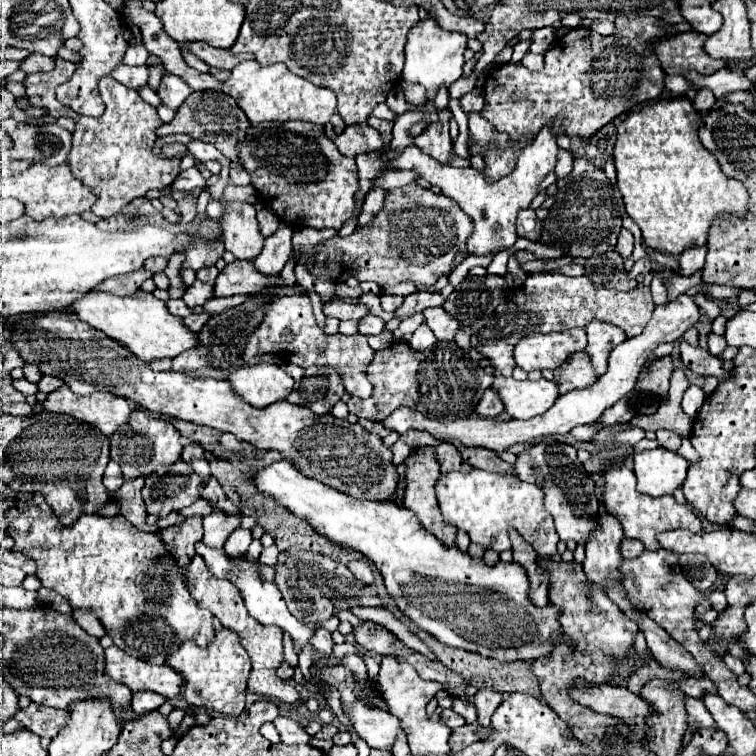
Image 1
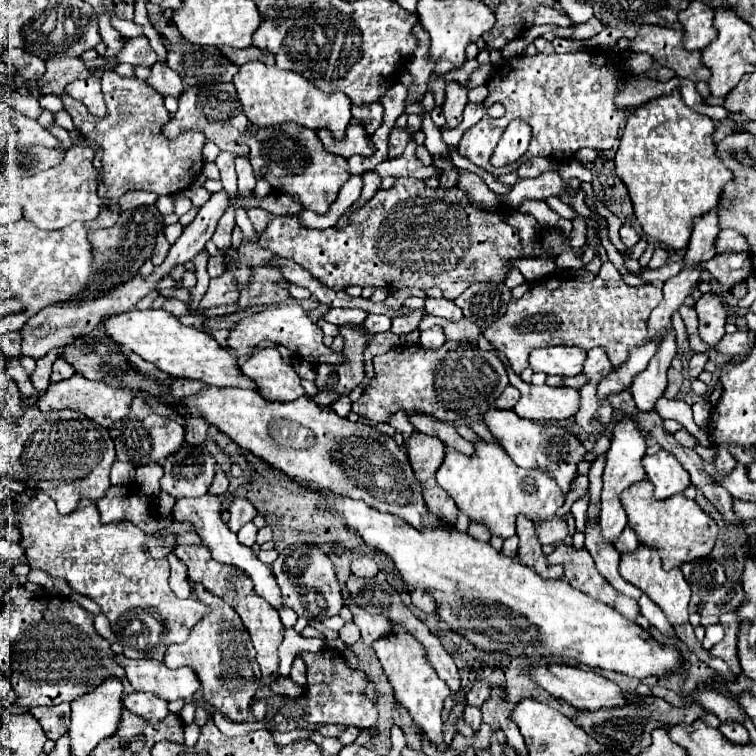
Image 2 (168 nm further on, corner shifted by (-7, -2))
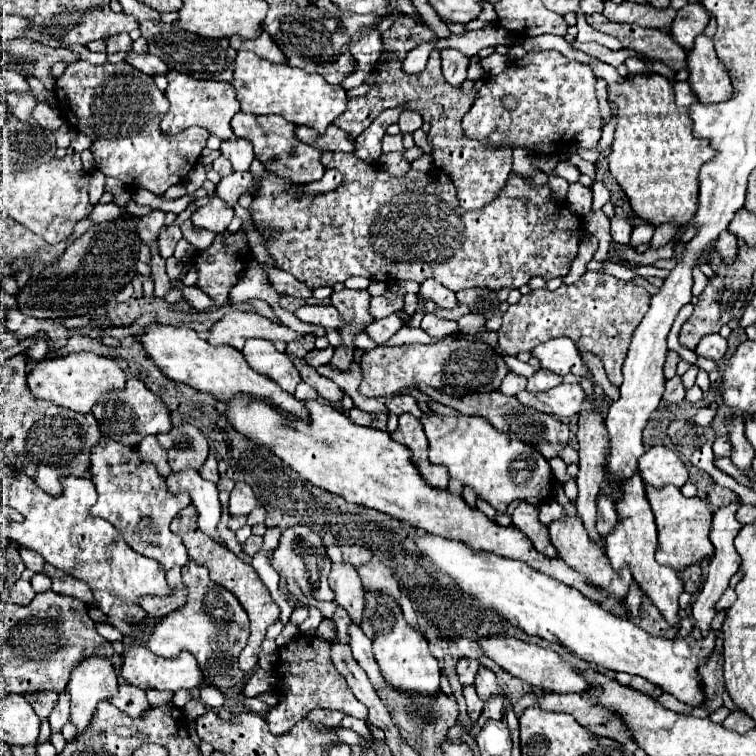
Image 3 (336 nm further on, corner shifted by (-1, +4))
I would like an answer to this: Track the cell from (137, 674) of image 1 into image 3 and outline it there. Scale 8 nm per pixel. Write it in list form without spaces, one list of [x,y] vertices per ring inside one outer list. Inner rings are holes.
[[[130,646],[128,652],[124,654],[124,664],[122,664],[122,678],[140,690],[180,690],[180,688],[196,688],[202,682],[202,670],[194,656],[190,652],[180,652],[176,658],[160,658],[152,654],[146,646]]]

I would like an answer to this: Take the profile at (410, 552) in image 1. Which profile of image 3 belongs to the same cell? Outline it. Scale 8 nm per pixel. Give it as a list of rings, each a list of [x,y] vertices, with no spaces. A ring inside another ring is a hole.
[[[410,530],[410,536],[418,544],[420,552],[430,558],[434,566],[438,566],[438,570],[458,582],[464,594],[480,600],[482,606],[496,610],[526,634],[540,636],[548,642],[560,642],[568,652],[574,652],[578,658],[596,666],[642,676],[654,686],[662,688],[662,692],[672,694],[676,700],[688,706],[696,708],[704,704],[706,694],[698,676],[698,668],[710,658],[716,632],[710,632],[706,638],[702,638],[698,628],[692,628],[686,638],[656,638],[634,622],[608,614],[608,610],[588,600],[578,590],[532,570],[520,560],[506,560],[490,552],[478,552],[462,542],[440,536],[422,536],[416,530]]]

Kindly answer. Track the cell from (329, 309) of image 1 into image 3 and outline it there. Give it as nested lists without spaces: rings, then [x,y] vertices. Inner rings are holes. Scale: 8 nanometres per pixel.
[[[328,304],[328,306],[300,306],[294,316],[302,322],[310,322],[310,324],[316,324],[316,326],[322,326],[322,328],[340,328],[344,324],[342,316],[338,314],[338,310]]]

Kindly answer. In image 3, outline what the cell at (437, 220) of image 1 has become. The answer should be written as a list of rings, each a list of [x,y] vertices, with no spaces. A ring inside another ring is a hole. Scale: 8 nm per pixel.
[[[322,152],[322,164],[326,166],[326,170],[336,168],[336,170],[342,172],[342,176],[344,176],[342,184],[336,190],[326,192],[326,194],[316,194],[316,196],[304,196],[298,190],[298,184],[294,184],[292,180],[286,180],[286,178],[280,178],[276,174],[266,172],[264,176],[254,178],[256,184],[258,184],[258,190],[254,192],[254,200],[252,200],[250,208],[248,208],[250,214],[252,214],[252,220],[254,220],[257,230],[266,244],[266,249],[272,254],[276,264],[282,270],[290,272],[300,282],[304,282],[306,286],[310,286],[310,288],[334,286],[336,282],[344,282],[348,276],[366,276],[370,280],[378,280],[378,282],[384,282],[384,284],[390,284],[394,280],[414,280],[414,282],[422,284],[426,278],[438,278],[438,282],[442,282],[446,288],[450,288],[454,292],[464,290],[464,288],[488,288],[488,290],[496,290],[496,292],[502,290],[502,288],[520,288],[520,286],[528,284],[530,278],[534,278],[534,276],[542,276],[544,280],[566,276],[568,270],[570,270],[572,260],[578,254],[580,240],[584,236],[584,226],[580,226],[582,218],[576,216],[568,208],[566,202],[556,200],[552,196],[552,190],[550,190],[548,184],[544,184],[542,188],[536,188],[536,186],[530,184],[528,178],[524,178],[520,174],[514,174],[514,172],[510,172],[510,178],[506,180],[506,186],[500,190],[500,194],[490,204],[486,204],[482,210],[462,210],[460,204],[458,204],[458,198],[456,198],[454,182],[450,180],[450,176],[446,172],[442,172],[438,168],[430,170],[430,174],[410,170],[406,176],[396,178],[396,176],[390,176],[384,170],[380,170],[380,166],[372,166],[370,162],[354,156],[352,152]]]

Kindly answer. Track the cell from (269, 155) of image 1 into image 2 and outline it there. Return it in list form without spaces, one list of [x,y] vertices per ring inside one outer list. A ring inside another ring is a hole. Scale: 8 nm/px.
[[[294,122],[268,128],[250,126],[244,138],[240,138],[240,144],[250,146],[248,158],[256,178],[262,174],[262,178],[272,184],[276,194],[286,194],[298,200],[304,210],[312,210],[316,214],[328,214],[338,196],[338,190],[350,178],[348,160],[326,152],[314,130]]]

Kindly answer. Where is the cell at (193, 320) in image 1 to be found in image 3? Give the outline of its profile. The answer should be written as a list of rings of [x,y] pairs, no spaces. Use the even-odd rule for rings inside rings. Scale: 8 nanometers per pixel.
[[[264,266],[264,268],[266,268],[270,282],[274,284],[278,294],[290,294],[290,296],[298,296],[298,298],[304,298],[304,300],[312,298],[312,288],[298,282],[292,274],[286,274],[284,270],[272,268],[272,266]]]

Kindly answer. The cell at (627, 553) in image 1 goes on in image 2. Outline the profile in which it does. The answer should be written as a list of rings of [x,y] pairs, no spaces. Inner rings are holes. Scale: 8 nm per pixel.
[[[626,526],[624,532],[620,534],[620,540],[616,540],[616,544],[614,544],[614,548],[616,548],[620,554],[630,554],[630,552],[634,552],[638,546],[640,546],[640,542],[636,540],[636,534],[634,534],[628,526]]]

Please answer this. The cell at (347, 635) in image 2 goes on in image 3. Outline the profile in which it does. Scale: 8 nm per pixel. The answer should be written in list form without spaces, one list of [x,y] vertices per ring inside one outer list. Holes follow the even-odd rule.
[[[324,620],[320,626],[318,626],[318,630],[316,630],[316,637],[322,638],[322,640],[332,640],[336,636],[336,628],[334,628],[334,622],[332,620]]]

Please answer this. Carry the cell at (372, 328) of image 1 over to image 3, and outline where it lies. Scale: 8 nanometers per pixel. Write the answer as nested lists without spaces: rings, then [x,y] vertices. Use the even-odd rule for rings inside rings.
[[[388,290],[382,296],[372,296],[370,314],[374,318],[386,318],[386,316],[402,310],[402,306],[404,306],[404,296],[398,296],[398,294]]]

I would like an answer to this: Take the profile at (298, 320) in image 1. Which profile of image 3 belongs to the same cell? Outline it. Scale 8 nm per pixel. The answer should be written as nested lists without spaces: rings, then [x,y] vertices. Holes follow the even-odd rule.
[[[230,312],[210,328],[206,340],[214,346],[228,344],[242,350],[248,338],[264,338],[270,342],[276,342],[276,340],[292,342],[292,340],[298,340],[300,336],[302,336],[300,332],[274,324],[268,318],[258,316],[256,312]]]

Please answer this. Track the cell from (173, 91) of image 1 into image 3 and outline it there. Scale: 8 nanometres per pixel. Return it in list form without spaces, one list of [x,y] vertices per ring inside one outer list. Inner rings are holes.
[[[126,52],[126,62],[132,64],[134,68],[142,70],[144,74],[150,74],[150,76],[156,76],[156,74],[166,74],[168,72],[168,66],[154,54],[136,54],[136,52]]]

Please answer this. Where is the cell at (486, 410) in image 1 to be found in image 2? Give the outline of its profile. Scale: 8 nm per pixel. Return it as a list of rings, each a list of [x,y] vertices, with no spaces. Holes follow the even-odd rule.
[[[506,386],[494,406],[496,406],[496,408],[502,408],[502,410],[512,410],[514,404],[516,404],[516,400],[520,398],[518,394],[520,394],[520,392],[518,392],[514,386]]]

